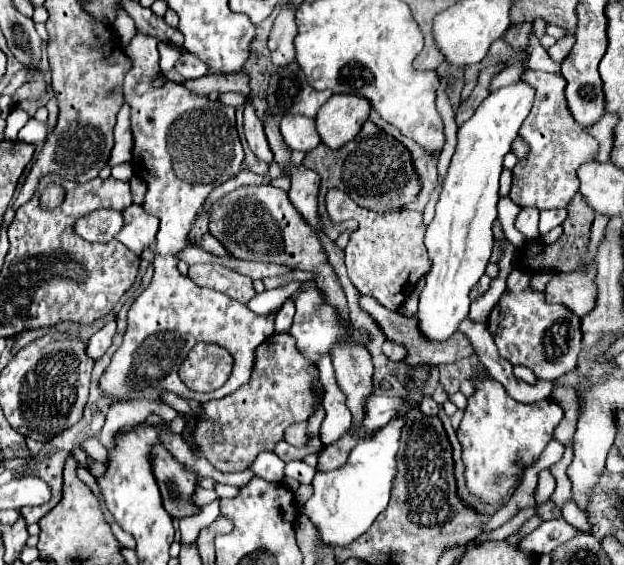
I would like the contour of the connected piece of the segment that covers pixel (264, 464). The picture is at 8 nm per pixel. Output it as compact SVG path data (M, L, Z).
M272 451L270 453L260 453L254 463L250 465L250 469L264 477L264 479L270 479L274 483L280 483L284 479L284 467L285 463L282 459L278 459L278 455L274 455Z

